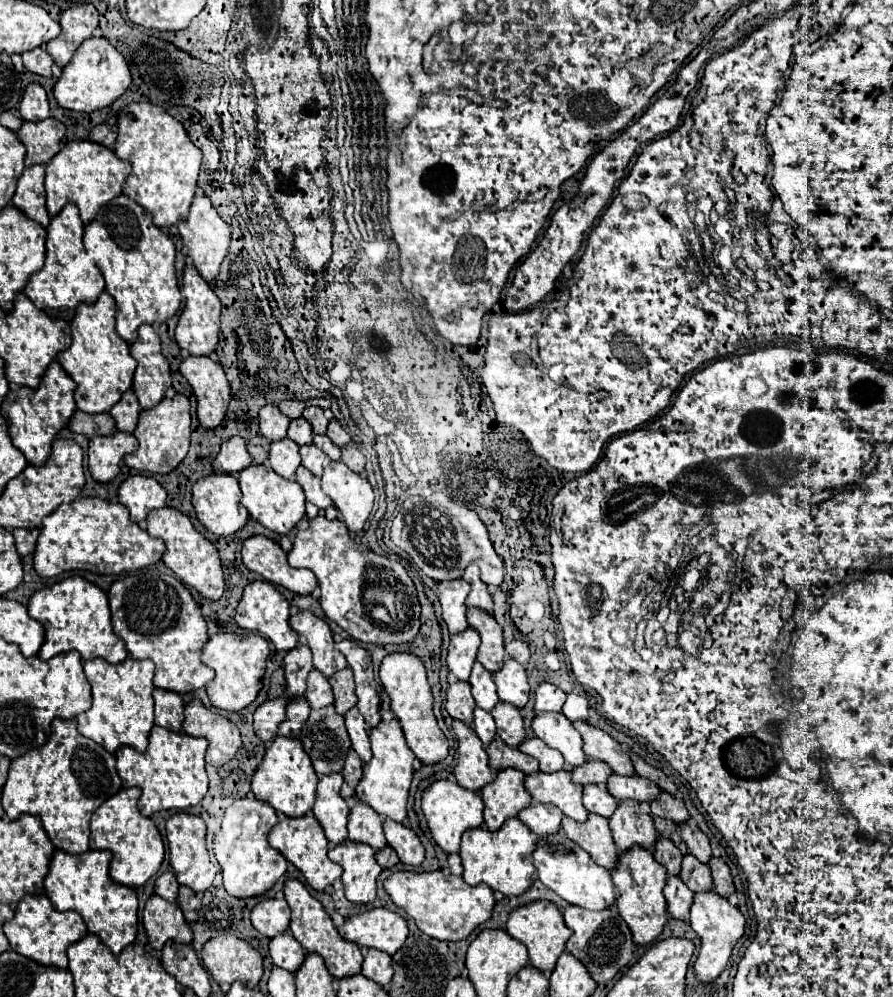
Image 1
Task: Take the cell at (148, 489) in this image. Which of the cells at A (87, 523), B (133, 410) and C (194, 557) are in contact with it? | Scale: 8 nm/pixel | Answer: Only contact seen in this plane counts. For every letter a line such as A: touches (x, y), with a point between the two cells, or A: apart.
A: touches (128, 512)
B: apart
C: touches (153, 509)

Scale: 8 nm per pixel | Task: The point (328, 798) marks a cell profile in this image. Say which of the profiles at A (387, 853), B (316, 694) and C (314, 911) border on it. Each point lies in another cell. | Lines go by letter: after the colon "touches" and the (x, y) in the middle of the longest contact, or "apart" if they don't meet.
A: apart
B: apart
C: apart

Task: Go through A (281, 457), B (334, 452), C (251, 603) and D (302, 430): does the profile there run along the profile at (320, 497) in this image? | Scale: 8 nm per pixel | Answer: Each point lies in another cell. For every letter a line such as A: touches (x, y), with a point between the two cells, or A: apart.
A: touches (296, 470)
B: apart
C: apart
D: apart

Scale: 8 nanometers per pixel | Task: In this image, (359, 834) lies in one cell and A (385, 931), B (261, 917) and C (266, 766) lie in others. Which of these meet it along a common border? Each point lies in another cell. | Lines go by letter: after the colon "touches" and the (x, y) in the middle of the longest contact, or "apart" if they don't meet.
A: apart
B: apart
C: apart

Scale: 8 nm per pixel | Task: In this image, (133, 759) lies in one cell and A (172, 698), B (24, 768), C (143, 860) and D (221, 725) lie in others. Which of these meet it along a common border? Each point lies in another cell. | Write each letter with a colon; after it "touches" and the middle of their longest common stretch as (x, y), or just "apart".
A: touches (166, 728)
B: touches (116, 769)
C: touches (138, 799)
D: touches (199, 736)

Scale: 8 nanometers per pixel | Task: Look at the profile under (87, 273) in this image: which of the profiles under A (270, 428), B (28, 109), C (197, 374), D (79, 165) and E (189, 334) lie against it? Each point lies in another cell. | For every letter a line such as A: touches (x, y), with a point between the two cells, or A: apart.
A: apart
B: apart
C: apart
D: touches (76, 207)
E: apart

